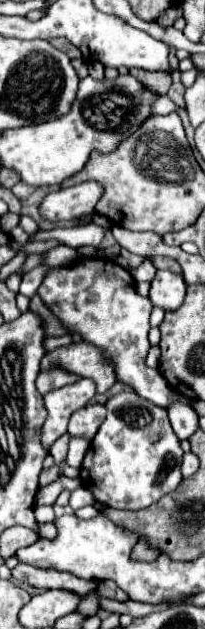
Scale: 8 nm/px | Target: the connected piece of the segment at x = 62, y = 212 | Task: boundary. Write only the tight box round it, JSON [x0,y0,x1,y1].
[40,181,104,221]

